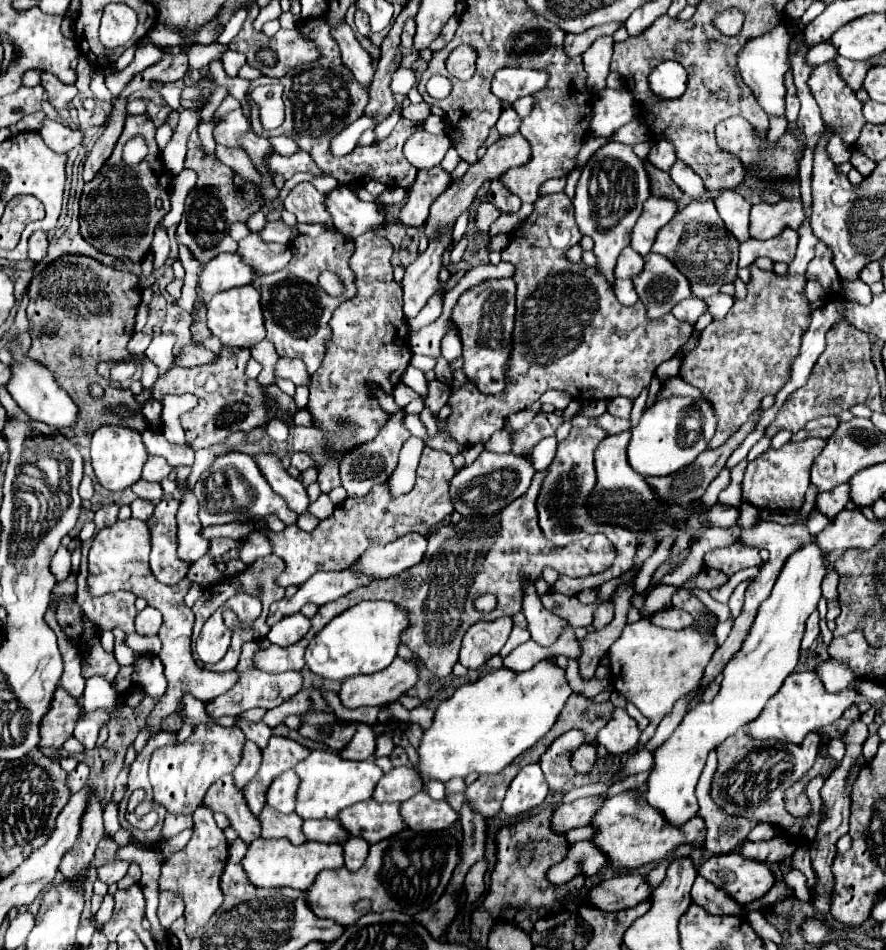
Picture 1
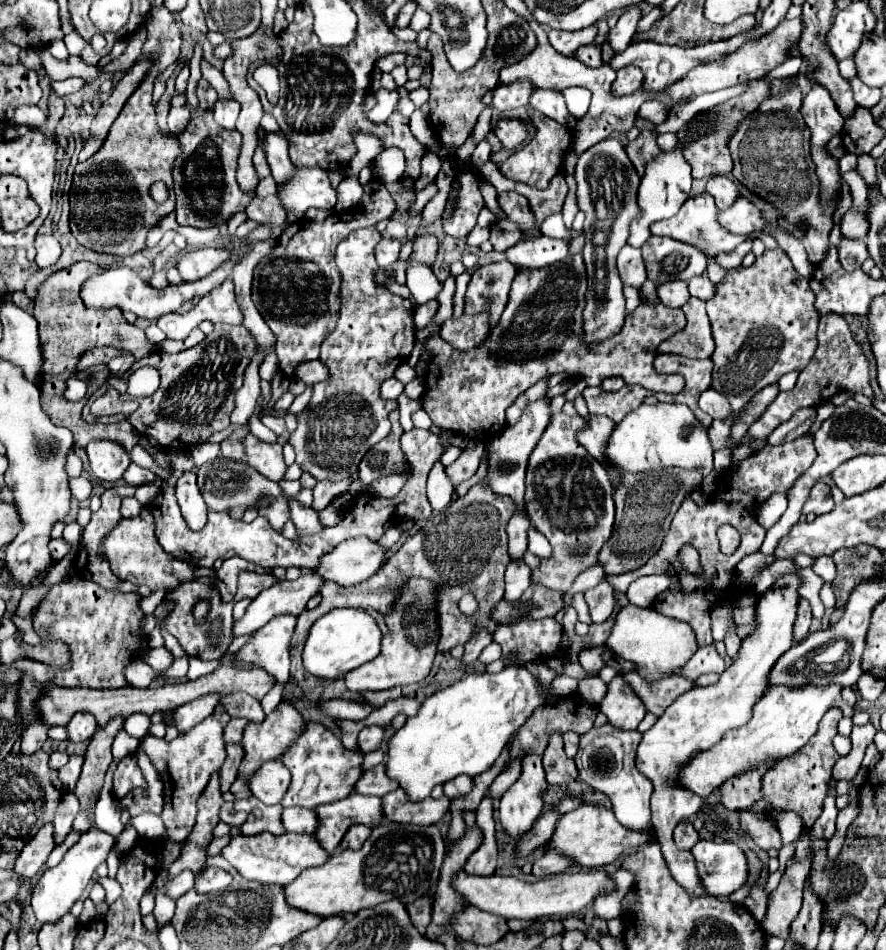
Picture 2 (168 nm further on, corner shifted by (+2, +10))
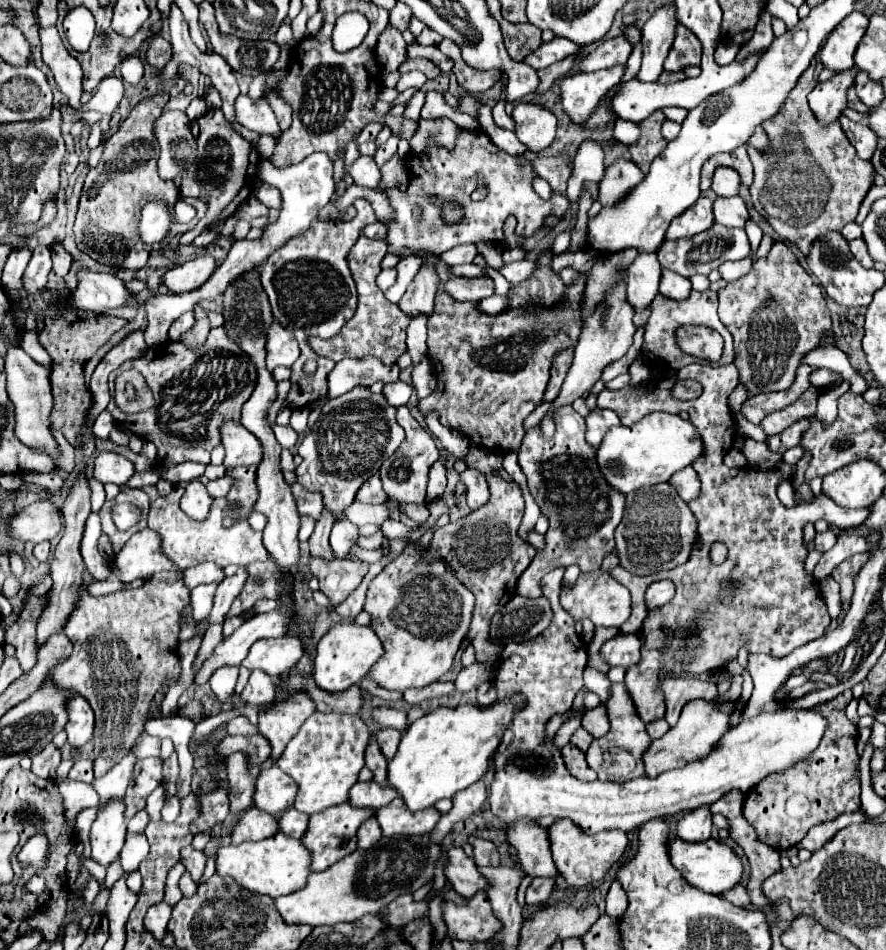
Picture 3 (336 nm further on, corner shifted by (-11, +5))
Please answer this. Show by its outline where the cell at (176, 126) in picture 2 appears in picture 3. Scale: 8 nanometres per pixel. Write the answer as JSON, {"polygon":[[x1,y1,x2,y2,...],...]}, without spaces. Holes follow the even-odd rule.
{"polygon":[[196,97,190,105,188,105,188,109,186,109,186,115,194,121,194,119,198,119,198,117,202,117,206,113,206,103,204,103,204,99,200,99,200,97]]}

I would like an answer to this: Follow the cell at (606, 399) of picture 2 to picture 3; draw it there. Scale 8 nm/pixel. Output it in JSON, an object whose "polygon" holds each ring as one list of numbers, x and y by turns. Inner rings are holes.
{"polygon":[[692,290,689,297,682,301,656,295,650,311,652,313,646,323,642,346,646,357,652,363,656,361,660,367,682,367,676,379,700,381,704,387,702,395,692,401,678,401,670,395,672,379,654,379,634,389,604,389,598,395,598,407,616,411,622,425,626,427,654,411,686,411,702,435,708,455,706,459,694,463,694,469,702,479,702,495,694,499,694,503,688,503,690,511,698,519,700,543,692,549,684,565,662,573,662,579,674,581,676,595,660,609,652,609,644,623,644,627,658,627,658,635,662,635,666,627,668,631,664,637,648,639,648,643,642,645,640,663,626,671,628,695,644,723,652,723,664,717,664,699,658,687,664,681,666,671,702,673,708,669,722,669,728,659,738,655,740,645,746,645,750,653,786,657,794,649,822,637,830,625,830,615,820,595,818,583,802,567,808,555,807,547,802,545,802,529,806,523,816,523,818,519,826,519,832,530,850,529,862,523,862,519,868,515,868,509,840,509,824,493,820,493,812,503,784,507,775,490,782,481,790,481,790,477,796,475,796,466,782,460,775,466,776,469,765,472,754,468,728,469,722,463,722,439,734,437,734,421,728,409,728,397,738,385,738,371,734,365,726,365,734,361,734,345,732,335,716,313,717,292,706,290,698,293],[684,323,706,325,722,335,722,359,704,365,704,359,682,353,676,343,675,331,676,327],[692,363,703,365,690,365],[720,365,724,367,712,367],[714,541,720,541,728,547,728,559,722,565,710,563,708,551]]}

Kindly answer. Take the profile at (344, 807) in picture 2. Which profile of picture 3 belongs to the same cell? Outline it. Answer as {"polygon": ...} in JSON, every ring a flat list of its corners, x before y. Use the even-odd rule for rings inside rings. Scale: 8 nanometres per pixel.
{"polygon":[[342,803,342,807,328,807,326,811,320,811,318,815,310,815,310,827,308,833,302,837,302,843,312,853,312,867,314,871,324,871,330,865,338,863,346,855,356,851,356,831,358,827,376,815,376,809,366,809,366,807,350,807,350,803]]}

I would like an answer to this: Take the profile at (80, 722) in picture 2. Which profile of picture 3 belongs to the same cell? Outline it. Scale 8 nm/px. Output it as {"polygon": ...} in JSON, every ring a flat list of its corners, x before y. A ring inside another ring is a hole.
{"polygon":[[72,695,68,701,68,711,70,711,70,721,66,725,68,733,68,743,72,747,82,747,92,739,94,733,94,711,86,699,80,695]]}

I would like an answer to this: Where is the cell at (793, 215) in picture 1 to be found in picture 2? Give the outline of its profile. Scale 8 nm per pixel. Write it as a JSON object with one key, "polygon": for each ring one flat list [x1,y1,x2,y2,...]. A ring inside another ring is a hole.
{"polygon":[[737,198,729,210,719,210,717,220,721,220,721,226,733,234,749,234,765,228,763,214,745,198]]}

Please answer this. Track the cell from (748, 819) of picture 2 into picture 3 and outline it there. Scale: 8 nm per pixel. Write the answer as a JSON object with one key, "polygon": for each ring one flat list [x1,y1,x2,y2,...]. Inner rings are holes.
{"polygon":[[844,691,830,703,820,705,820,711,830,719,830,727,818,751,814,751,806,763,798,763,798,767,790,767,790,771,782,771,782,775,770,775,770,779,758,783,758,787,746,795,742,807,746,819,756,827,760,839,776,851,798,845,810,827,860,809,860,779,856,775,860,759,856,755,858,729,846,719,848,693,850,691]]}

